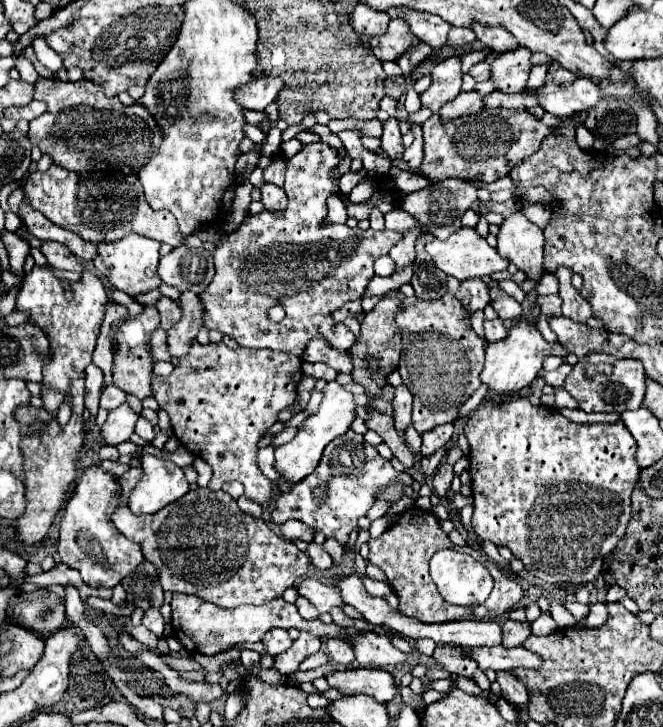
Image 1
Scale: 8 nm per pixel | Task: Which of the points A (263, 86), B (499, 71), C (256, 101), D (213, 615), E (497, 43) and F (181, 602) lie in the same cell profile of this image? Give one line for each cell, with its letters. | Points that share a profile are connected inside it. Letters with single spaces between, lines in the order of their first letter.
A C
B
D F
E

